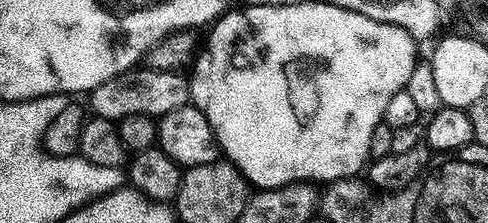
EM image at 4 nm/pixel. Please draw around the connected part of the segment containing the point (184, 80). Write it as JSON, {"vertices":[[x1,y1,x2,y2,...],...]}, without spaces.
{"vertices":[[136,67,127,70,119,77,101,83,91,90,90,112,96,117,104,117,118,123,125,115,145,115,146,117,164,117,177,107,185,107,191,99,191,86,188,78,179,71,161,71,150,67]]}

